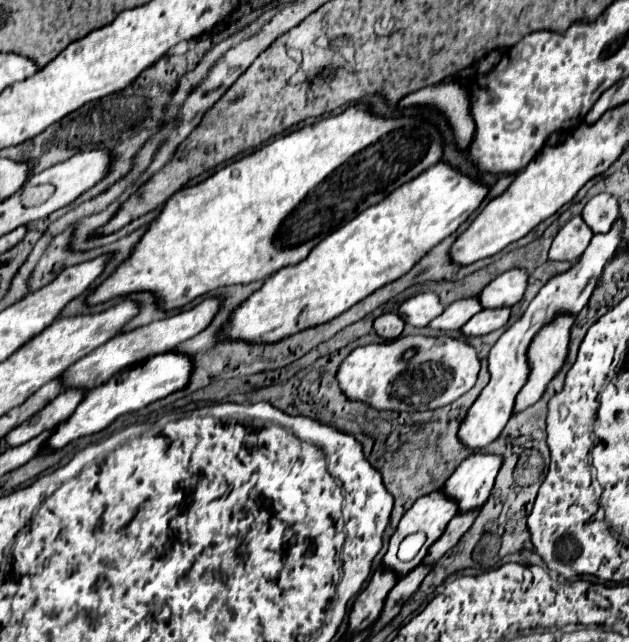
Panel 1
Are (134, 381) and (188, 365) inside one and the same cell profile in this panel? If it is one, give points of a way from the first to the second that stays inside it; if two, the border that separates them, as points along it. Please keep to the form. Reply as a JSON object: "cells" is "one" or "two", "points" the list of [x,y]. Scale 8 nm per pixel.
{"cells":"one","points":[[161,376]]}

